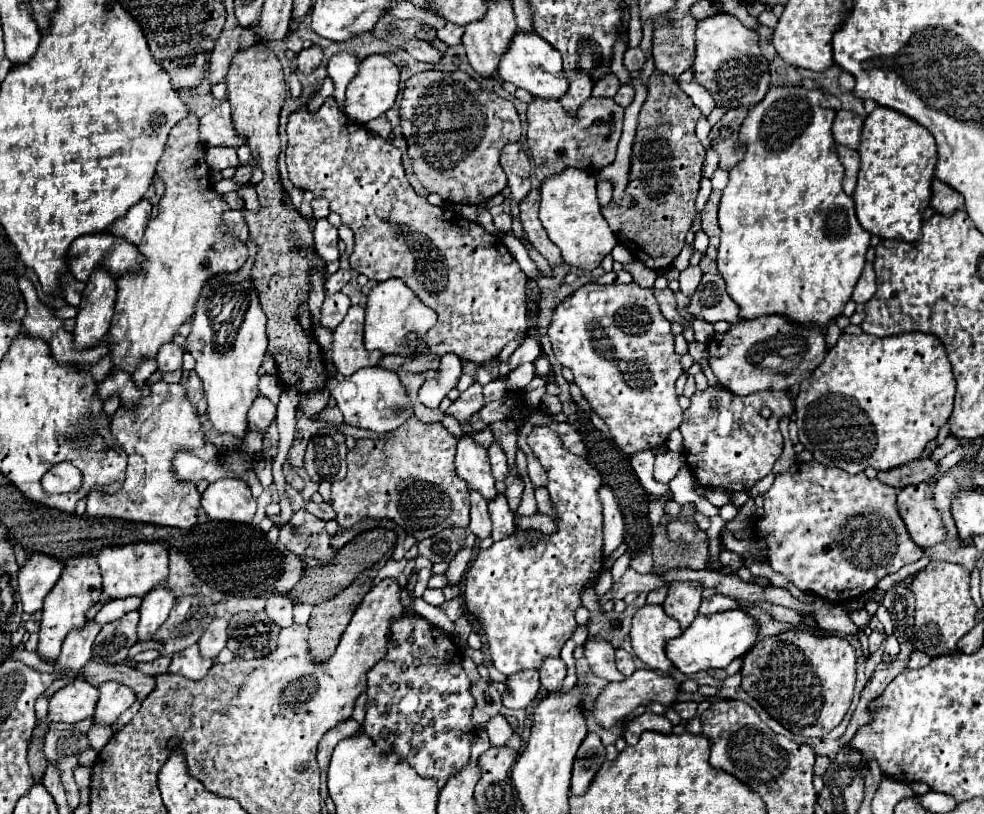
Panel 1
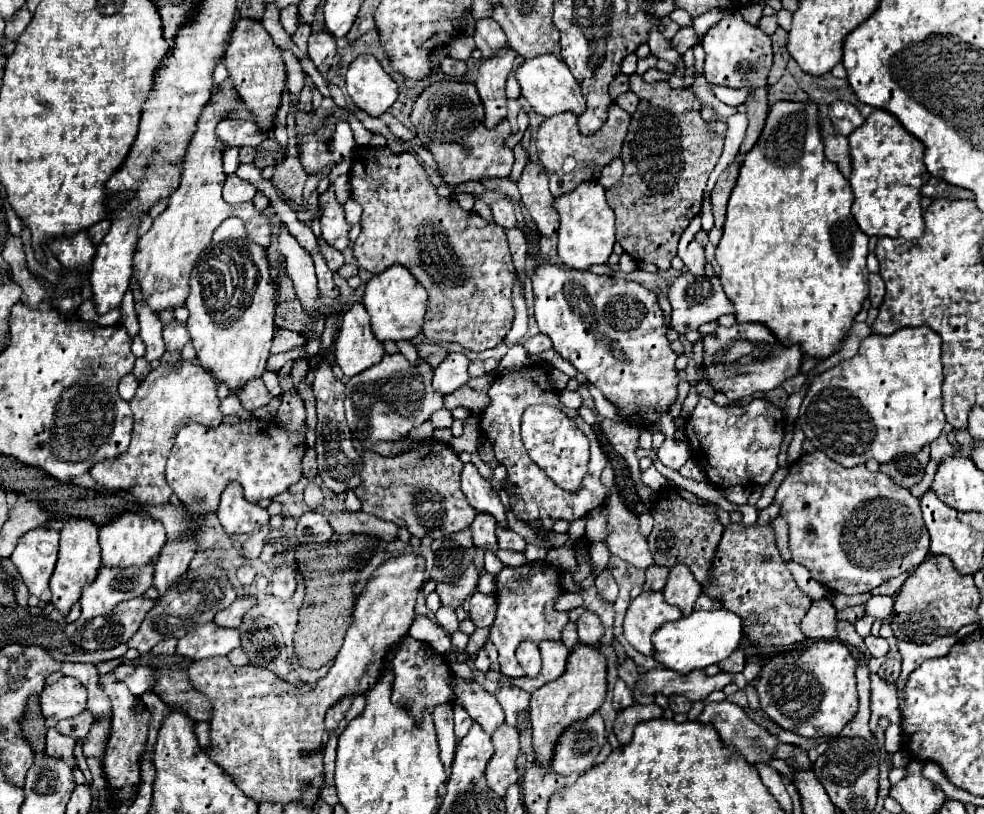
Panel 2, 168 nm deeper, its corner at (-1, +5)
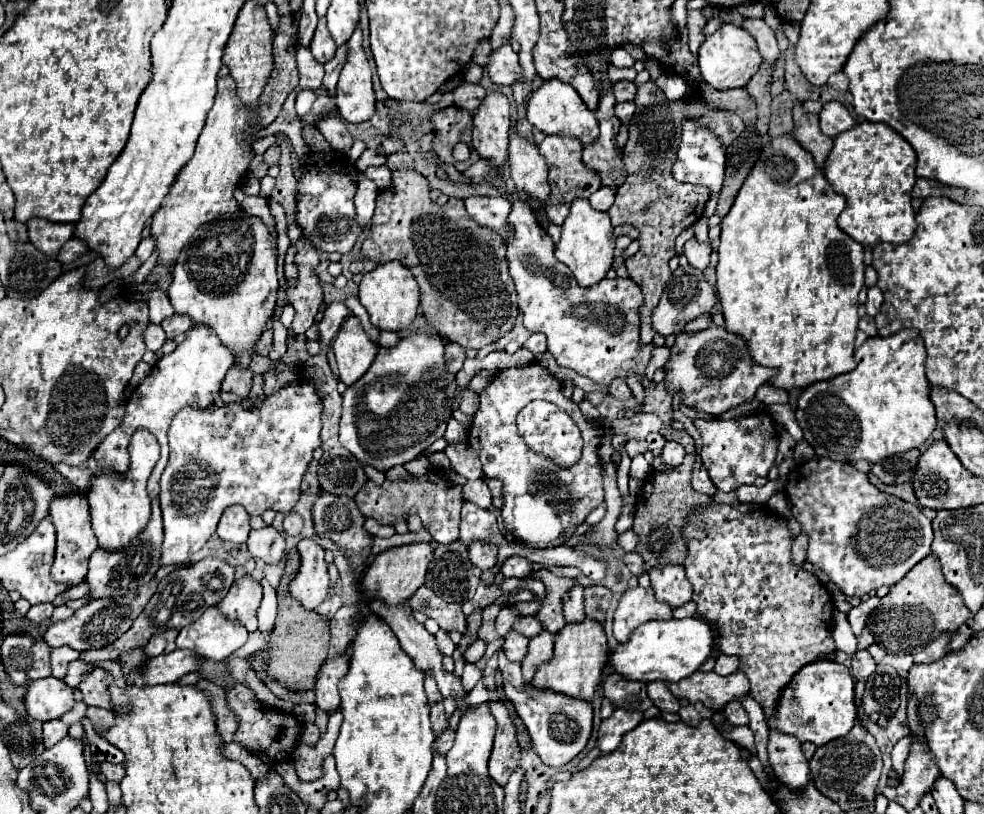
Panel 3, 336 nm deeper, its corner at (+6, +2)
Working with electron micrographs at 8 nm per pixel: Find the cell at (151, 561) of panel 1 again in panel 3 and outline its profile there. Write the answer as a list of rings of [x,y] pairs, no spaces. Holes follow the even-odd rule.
[[[139,428],[131,436],[127,448],[129,448],[129,470],[125,474],[93,476],[89,480],[89,490],[87,490],[87,500],[93,518],[93,532],[99,540],[99,546],[109,550],[125,548],[125,544],[129,544],[129,540],[147,526],[151,516],[151,500],[145,492],[145,484],[153,466],[159,460],[159,442],[147,428]]]

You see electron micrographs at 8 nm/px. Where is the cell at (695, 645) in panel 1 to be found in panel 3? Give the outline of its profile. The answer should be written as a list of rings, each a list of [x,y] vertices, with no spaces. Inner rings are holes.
[[[683,618],[683,620],[653,620],[645,622],[635,628],[627,642],[619,644],[611,650],[607,664],[625,680],[639,680],[639,682],[677,682],[693,672],[713,654],[715,646],[715,632],[711,624],[705,624],[701,618]]]

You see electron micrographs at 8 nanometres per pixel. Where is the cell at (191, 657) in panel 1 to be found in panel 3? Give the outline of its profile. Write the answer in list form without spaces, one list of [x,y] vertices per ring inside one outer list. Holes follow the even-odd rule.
[[[217,606],[185,626],[177,636],[177,648],[189,648],[207,660],[225,660],[247,642],[247,630],[237,620],[227,620]]]

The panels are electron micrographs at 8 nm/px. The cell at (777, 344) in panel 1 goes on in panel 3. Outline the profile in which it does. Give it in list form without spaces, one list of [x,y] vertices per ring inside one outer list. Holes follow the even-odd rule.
[[[711,324],[695,334],[687,334],[685,330],[675,332],[675,346],[665,364],[665,388],[669,394],[681,392],[685,406],[709,416],[719,416],[753,400],[757,388],[773,374],[777,374],[775,368],[765,368],[751,360],[741,336],[729,334],[725,328]]]

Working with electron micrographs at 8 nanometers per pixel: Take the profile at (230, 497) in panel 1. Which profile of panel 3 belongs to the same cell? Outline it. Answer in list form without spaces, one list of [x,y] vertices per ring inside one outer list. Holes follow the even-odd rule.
[[[229,506],[223,516],[221,522],[217,526],[217,534],[221,540],[225,542],[233,542],[233,544],[243,544],[249,536],[249,514],[245,512],[243,506]]]

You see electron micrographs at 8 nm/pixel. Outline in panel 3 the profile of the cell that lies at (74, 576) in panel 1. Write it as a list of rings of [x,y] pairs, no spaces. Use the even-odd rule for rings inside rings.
[[[67,492],[63,496],[55,496],[51,506],[49,506],[49,514],[53,518],[53,524],[57,528],[57,554],[55,554],[55,562],[51,568],[51,574],[57,582],[65,582],[65,584],[81,584],[87,576],[87,562],[91,552],[99,546],[97,538],[93,534],[91,528],[91,516],[89,516],[89,504],[87,498],[77,492]]]

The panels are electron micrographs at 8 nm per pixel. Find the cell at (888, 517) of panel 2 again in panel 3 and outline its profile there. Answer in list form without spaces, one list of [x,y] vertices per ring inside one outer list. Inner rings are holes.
[[[813,458],[797,466],[789,474],[785,492],[791,498],[793,516],[803,524],[803,530],[809,534],[807,560],[817,568],[825,570],[847,596],[865,596],[879,586],[897,584],[917,562],[921,562],[931,552],[933,526],[931,520],[921,512],[921,508],[893,494],[881,492],[869,482],[869,476],[865,472],[855,470],[847,462]]]

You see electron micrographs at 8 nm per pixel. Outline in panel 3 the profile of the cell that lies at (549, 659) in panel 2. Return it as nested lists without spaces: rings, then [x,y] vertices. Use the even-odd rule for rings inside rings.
[[[541,630],[537,636],[533,636],[529,640],[529,650],[527,656],[523,658],[523,678],[525,682],[531,682],[537,668],[541,664],[545,664],[545,660],[549,660],[549,656],[553,654],[553,634],[549,630]]]

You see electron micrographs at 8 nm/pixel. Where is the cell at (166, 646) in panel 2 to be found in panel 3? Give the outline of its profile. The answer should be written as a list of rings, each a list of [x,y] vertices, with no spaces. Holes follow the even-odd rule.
[[[167,628],[167,630],[161,630],[157,634],[153,634],[145,646],[145,652],[147,656],[161,656],[161,654],[169,654],[175,650],[175,638],[177,638],[179,630],[177,628]]]

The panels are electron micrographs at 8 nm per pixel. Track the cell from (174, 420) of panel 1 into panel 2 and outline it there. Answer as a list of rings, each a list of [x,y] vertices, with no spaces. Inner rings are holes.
[[[196,361],[168,367],[160,365],[152,369],[138,385],[136,395],[130,401],[134,427],[128,453],[114,461],[96,463],[90,469],[92,479],[110,491],[130,493],[142,505],[168,505],[172,489],[164,477],[164,465],[174,445],[176,431],[188,423],[204,423],[208,429],[214,429],[222,423],[216,387],[218,383],[212,381],[212,373],[200,369]]]

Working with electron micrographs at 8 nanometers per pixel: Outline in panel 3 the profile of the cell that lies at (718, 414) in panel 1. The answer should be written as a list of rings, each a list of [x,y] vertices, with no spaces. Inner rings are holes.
[[[765,414],[741,416],[731,420],[695,420],[695,428],[701,432],[703,438],[703,466],[707,468],[713,484],[723,492],[737,490],[743,484],[753,484],[759,476],[767,476],[775,462],[779,438],[773,420]]]

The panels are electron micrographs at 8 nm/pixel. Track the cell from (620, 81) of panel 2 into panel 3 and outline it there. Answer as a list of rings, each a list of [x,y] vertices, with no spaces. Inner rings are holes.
[[[621,80],[613,86],[613,94],[615,94],[615,100],[617,102],[631,102],[637,94],[637,86],[633,82],[627,82],[627,80]]]

